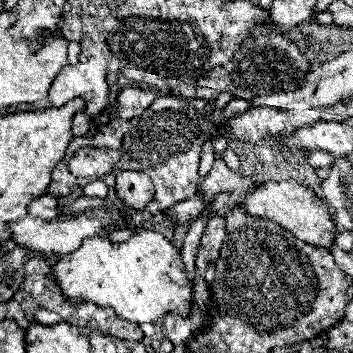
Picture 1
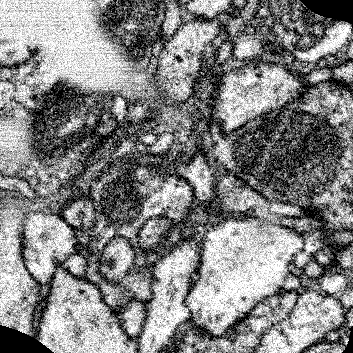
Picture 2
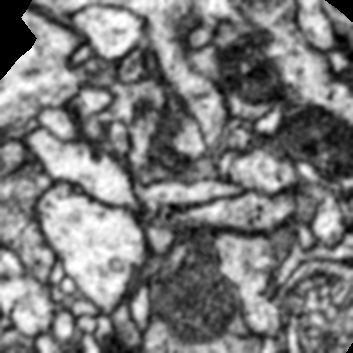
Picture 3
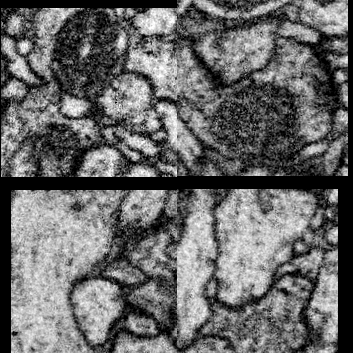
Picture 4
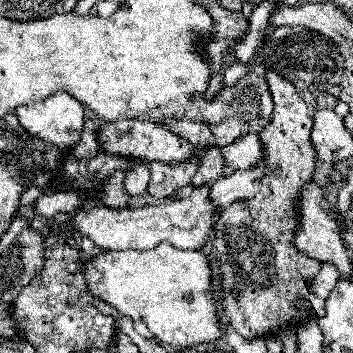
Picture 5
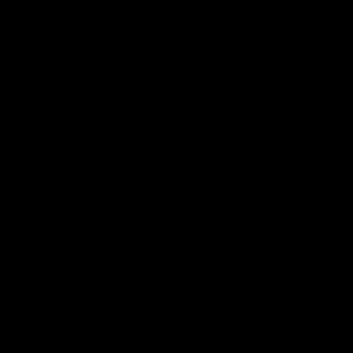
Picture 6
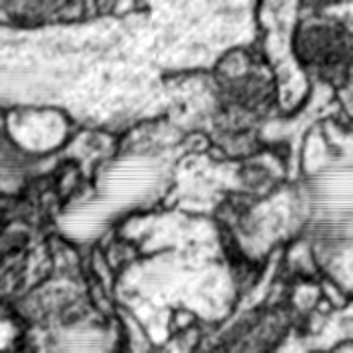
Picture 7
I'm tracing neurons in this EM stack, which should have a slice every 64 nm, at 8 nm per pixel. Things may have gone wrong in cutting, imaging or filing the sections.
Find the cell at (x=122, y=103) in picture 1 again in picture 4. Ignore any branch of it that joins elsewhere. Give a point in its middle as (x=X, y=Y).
(x=121, y=270)

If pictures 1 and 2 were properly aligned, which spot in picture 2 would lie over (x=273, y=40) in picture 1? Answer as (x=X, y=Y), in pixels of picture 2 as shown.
(x=105, y=14)

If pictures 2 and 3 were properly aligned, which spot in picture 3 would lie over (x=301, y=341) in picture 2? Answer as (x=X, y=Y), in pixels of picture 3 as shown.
(x=7, y=288)

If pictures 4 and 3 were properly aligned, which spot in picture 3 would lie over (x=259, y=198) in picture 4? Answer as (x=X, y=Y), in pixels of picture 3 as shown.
(x=134, y=270)

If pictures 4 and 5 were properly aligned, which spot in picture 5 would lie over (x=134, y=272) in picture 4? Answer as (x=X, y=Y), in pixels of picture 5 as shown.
(x=95, y=145)

